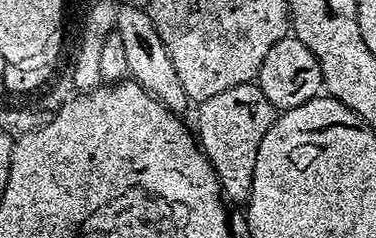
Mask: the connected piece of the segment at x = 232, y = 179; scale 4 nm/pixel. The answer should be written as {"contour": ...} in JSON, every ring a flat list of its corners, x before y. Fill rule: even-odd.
{"contour":[[254,82,232,86,232,90,224,90,213,98,201,101,197,108,196,139,202,147,202,153,214,167,223,197,231,205,245,205,252,194,252,170,256,170,256,153,260,150,260,142,264,142,264,134,268,134,274,124,276,110]]}

